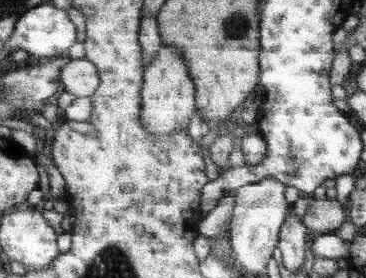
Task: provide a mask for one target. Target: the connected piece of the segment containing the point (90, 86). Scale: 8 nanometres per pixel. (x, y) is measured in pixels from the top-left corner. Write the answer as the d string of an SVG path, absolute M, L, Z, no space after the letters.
M86 57L70 60L61 71L62 89L74 97L92 97L100 82L99 68Z

